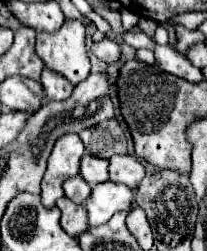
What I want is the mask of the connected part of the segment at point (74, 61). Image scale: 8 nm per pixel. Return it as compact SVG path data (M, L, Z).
M67 18L57 32L39 32L35 52L45 66L65 74L73 86L89 74L91 62L85 48L85 26L81 20Z

